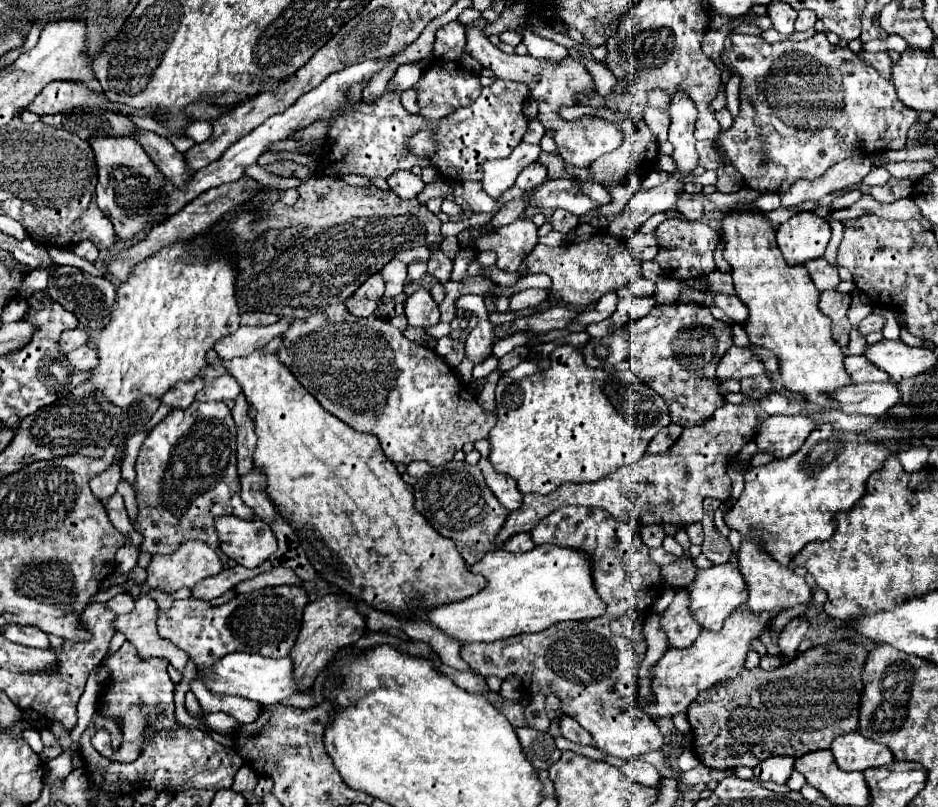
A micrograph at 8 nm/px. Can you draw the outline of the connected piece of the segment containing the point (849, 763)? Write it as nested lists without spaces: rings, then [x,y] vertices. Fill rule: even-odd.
[[[858,730],[836,738],[836,742],[832,742],[830,750],[832,750],[838,766],[846,772],[850,772],[850,770],[864,772],[866,768],[884,766],[884,764],[894,762],[894,756],[888,746],[862,736]]]

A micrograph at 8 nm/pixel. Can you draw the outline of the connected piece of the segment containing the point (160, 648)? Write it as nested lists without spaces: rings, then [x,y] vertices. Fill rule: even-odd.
[[[142,594],[136,598],[136,606],[132,612],[116,616],[114,630],[122,632],[126,640],[136,646],[140,658],[166,658],[184,678],[184,668],[190,658],[156,634],[156,614],[158,604]]]

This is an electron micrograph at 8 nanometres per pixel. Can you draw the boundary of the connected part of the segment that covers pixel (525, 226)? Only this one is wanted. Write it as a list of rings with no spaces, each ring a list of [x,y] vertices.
[[[518,218],[496,232],[480,234],[474,238],[474,248],[496,254],[496,266],[504,272],[516,272],[522,260],[538,244],[538,228],[528,218]]]

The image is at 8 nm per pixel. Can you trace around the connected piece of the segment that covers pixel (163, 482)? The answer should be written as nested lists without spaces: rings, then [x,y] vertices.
[[[192,402],[186,410],[172,410],[160,424],[156,424],[156,428],[144,440],[140,454],[138,454],[138,460],[136,460],[134,490],[136,490],[136,498],[138,498],[138,516],[134,520],[134,528],[144,536],[144,540],[140,544],[140,552],[148,552],[152,556],[154,554],[170,554],[172,550],[176,550],[176,546],[180,546],[180,542],[186,542],[188,538],[202,540],[202,542],[208,542],[208,546],[218,548],[220,540],[218,540],[216,530],[214,530],[214,516],[232,514],[232,516],[238,516],[244,520],[252,520],[254,518],[252,510],[248,506],[244,506],[244,502],[240,500],[240,478],[236,472],[236,428],[234,428],[234,420],[232,420],[228,406],[224,402]]]

